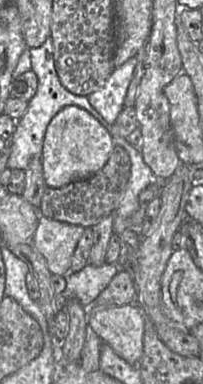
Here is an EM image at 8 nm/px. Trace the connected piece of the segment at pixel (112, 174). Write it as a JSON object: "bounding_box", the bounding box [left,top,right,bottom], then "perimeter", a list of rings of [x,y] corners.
{"bounding_box":[40,145,131,272],"perimeter":[[[114,145],[106,164],[92,177],[72,181],[63,187],[47,186],[45,188],[40,204],[40,213],[43,216],[85,227],[73,253],[70,272],[80,271],[89,263],[93,245],[93,230],[91,227],[105,216],[115,212],[130,176],[131,161],[129,154],[122,146]]]}

